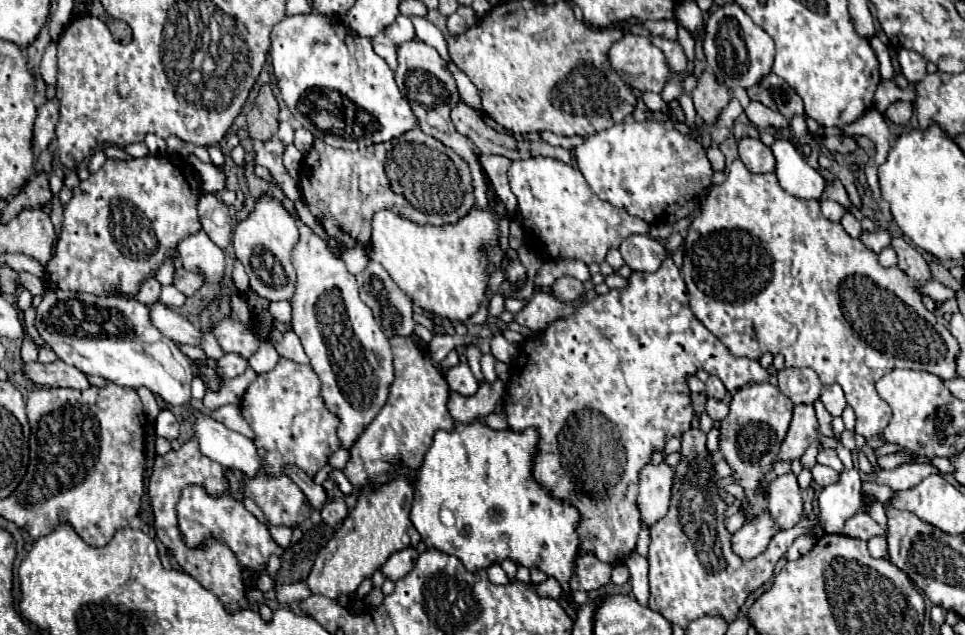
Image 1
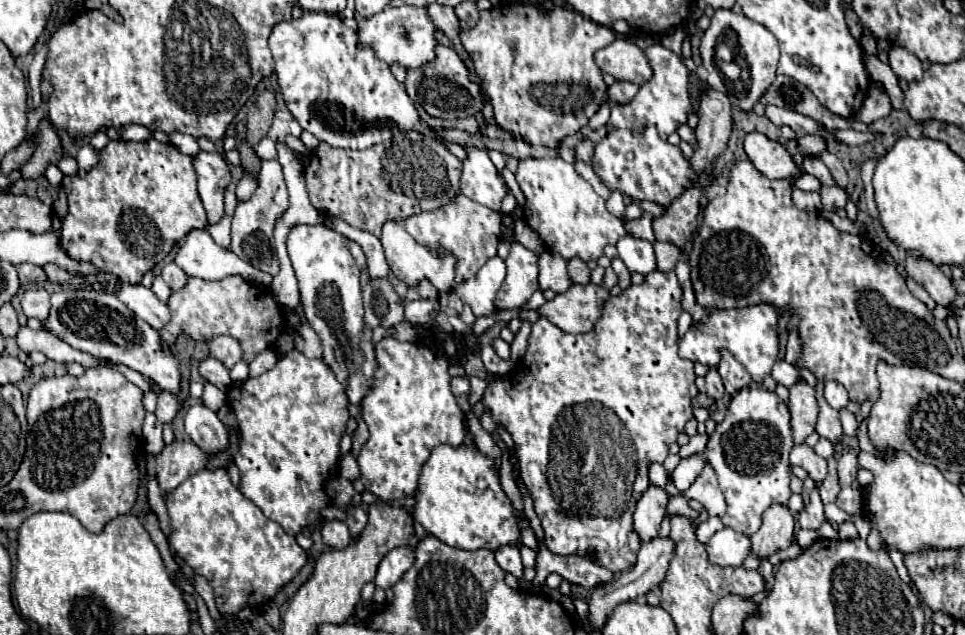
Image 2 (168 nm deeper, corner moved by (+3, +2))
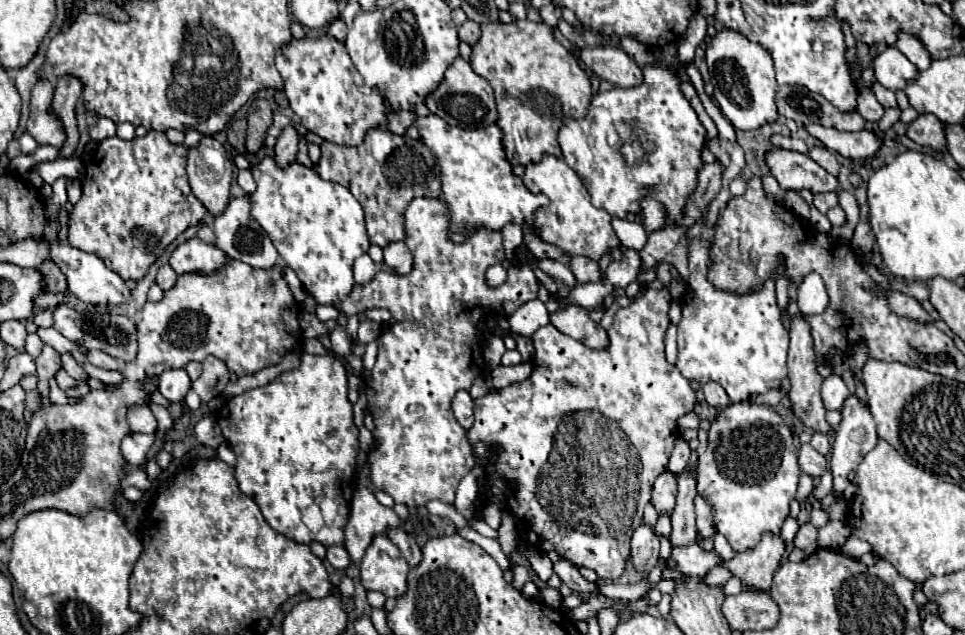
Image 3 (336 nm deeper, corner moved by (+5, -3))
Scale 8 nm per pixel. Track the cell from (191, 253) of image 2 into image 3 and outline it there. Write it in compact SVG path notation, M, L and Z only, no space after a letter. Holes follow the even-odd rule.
M191 238L175 248L175 252L169 258L169 264L177 274L187 274L187 272L209 274L221 268L225 260L227 260L225 252L221 252L217 246L205 244L199 238Z

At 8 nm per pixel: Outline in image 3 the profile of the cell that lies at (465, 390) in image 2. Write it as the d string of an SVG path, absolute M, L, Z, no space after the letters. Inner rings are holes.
M465 390L457 392L457 396L453 398L453 412L455 412L457 422L465 430L469 430L473 426L473 398L469 396L469 392L465 392Z

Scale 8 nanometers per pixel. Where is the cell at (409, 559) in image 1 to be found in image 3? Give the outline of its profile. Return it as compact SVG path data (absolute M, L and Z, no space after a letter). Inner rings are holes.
M377 536L359 564L363 588L383 592L391 598L407 592L407 572L409 566L401 550L387 536Z

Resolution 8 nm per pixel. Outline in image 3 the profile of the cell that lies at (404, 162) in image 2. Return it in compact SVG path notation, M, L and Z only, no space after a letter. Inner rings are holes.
M371 128L359 146L337 146L325 140L321 144L321 152L323 156L315 166L315 172L325 180L345 184L345 188L351 190L365 210L369 242L381 248L389 242L405 238L403 214L413 198L437 198L441 194L441 172L437 172L437 160L433 160L433 152L429 152L421 140Z

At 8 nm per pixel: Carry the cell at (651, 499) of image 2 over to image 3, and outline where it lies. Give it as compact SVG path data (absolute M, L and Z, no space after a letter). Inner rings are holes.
M641 524L631 540L631 562L637 572L649 574L659 560L659 538L653 534L653 528Z

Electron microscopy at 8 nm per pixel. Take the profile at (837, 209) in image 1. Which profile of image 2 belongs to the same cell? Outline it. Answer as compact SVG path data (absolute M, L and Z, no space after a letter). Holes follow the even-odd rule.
M821 187L821 209L823 211L837 211L845 207L847 195L841 187Z

